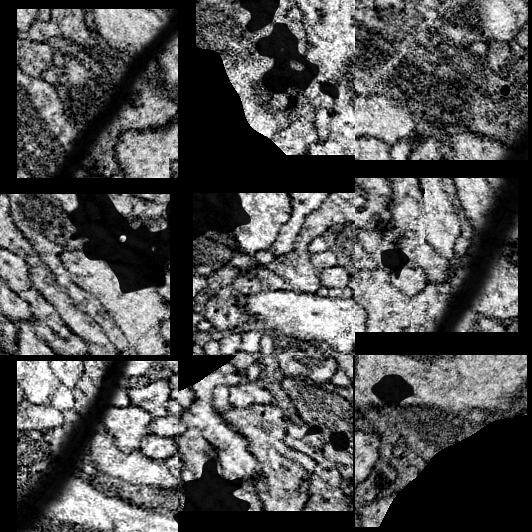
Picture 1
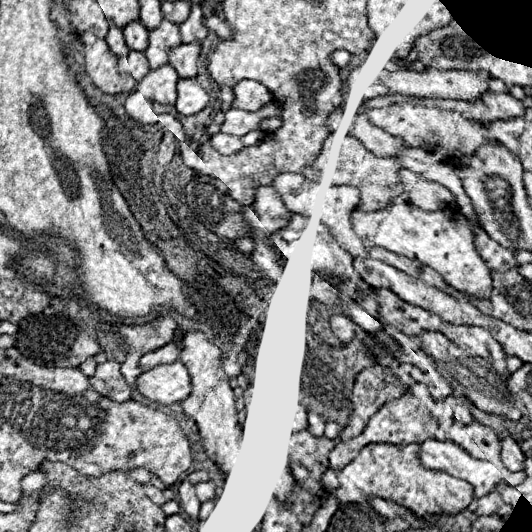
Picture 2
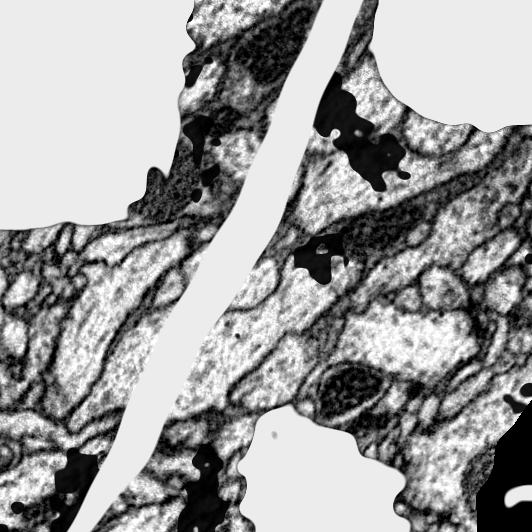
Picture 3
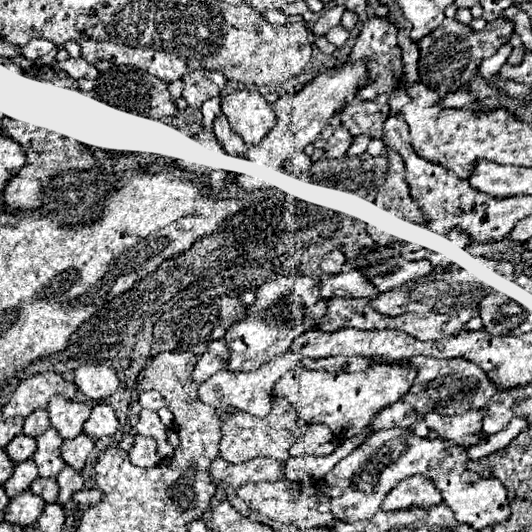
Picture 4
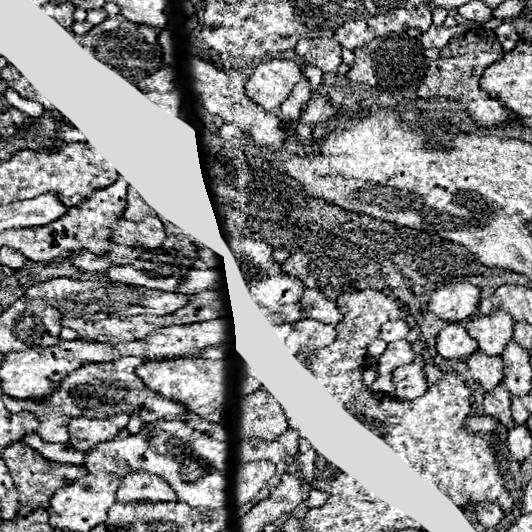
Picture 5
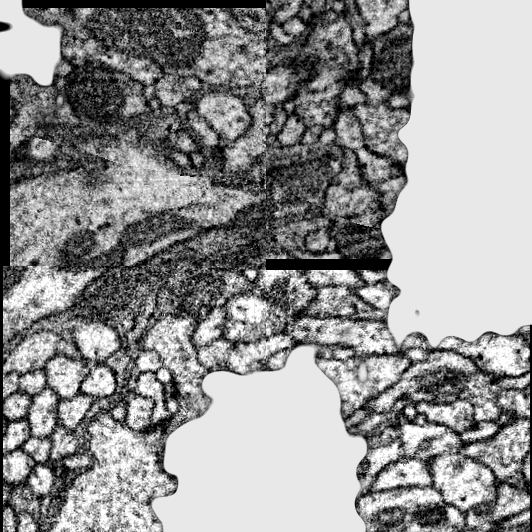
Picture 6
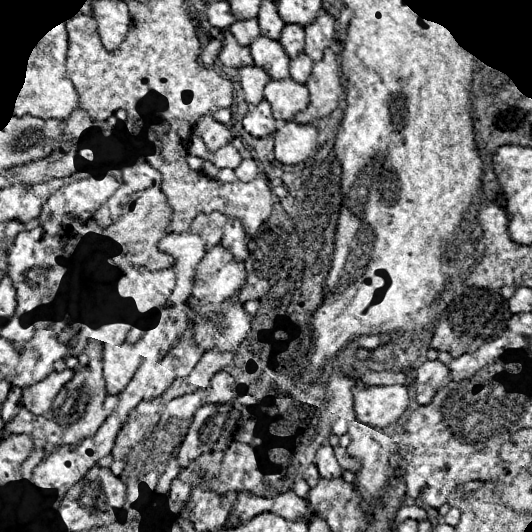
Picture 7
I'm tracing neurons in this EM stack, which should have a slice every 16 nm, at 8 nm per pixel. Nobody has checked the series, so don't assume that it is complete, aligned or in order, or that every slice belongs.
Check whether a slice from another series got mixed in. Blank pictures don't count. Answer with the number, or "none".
3

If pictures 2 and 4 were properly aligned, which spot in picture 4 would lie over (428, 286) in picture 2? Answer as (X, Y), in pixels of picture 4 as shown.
(359, 353)

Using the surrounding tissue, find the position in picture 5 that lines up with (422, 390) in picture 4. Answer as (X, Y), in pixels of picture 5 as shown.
(132, 389)

